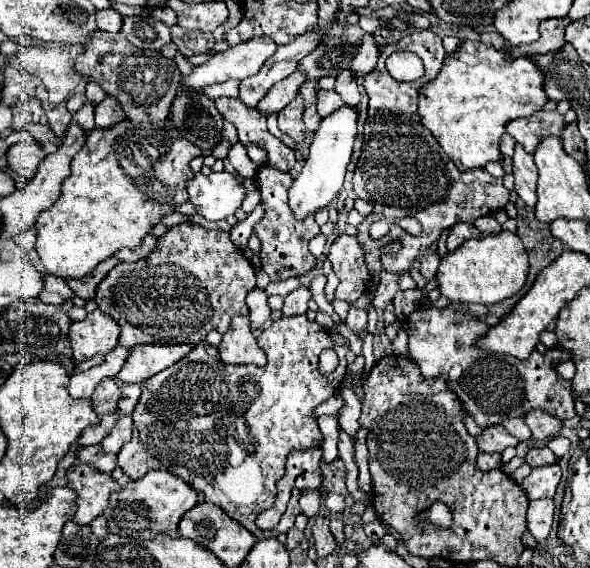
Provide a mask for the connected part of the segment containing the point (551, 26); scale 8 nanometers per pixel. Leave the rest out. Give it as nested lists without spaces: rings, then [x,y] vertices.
[[[561,17],[561,19],[545,19],[539,27],[541,37],[533,43],[519,45],[519,47],[509,47],[507,51],[511,57],[519,55],[543,55],[543,53],[557,53],[565,45],[565,27],[571,23],[571,17]]]

